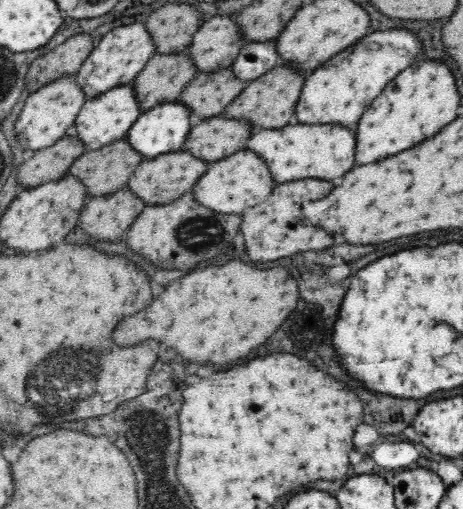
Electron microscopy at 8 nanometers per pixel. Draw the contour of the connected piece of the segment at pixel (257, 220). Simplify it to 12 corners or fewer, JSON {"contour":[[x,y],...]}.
{"contour":[[320,179],[278,185],[244,211],[252,261],[324,249],[334,237],[300,205],[334,189]]}

